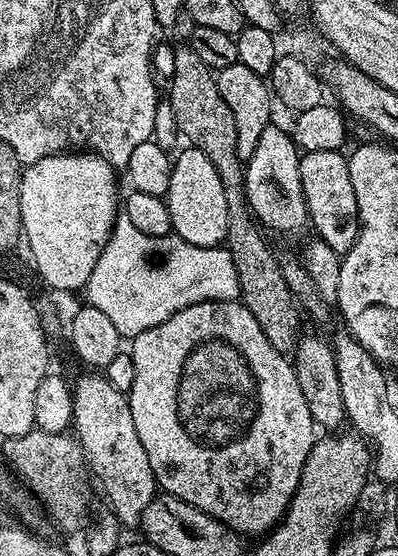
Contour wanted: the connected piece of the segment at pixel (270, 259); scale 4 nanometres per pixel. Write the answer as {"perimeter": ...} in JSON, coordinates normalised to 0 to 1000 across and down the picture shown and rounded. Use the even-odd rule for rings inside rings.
{"perimeter":[[[472,77],[437,81],[437,129],[425,142],[422,192],[430,192],[452,243],[482,264],[520,279],[540,306],[550,306],[550,327],[570,349],[570,392],[575,412],[565,439],[590,471],[590,493],[601,493],[603,541],[641,565],[651,594],[671,601],[671,615],[709,637],[734,635],[746,624],[759,563],[724,520],[724,502],[711,496],[698,455],[676,448],[668,419],[641,406],[638,390],[616,360],[616,295],[593,277],[595,230],[590,209],[560,173],[550,169],[543,138]]]}

